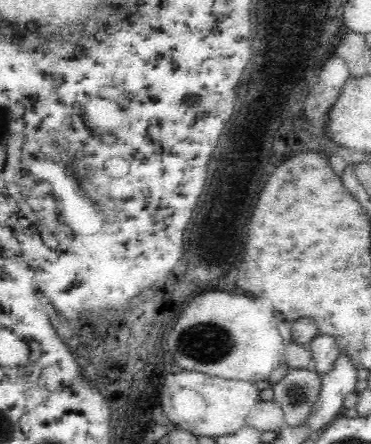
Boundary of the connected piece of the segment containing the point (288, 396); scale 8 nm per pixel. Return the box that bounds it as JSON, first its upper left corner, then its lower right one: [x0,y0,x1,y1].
[272,369,321,427]

